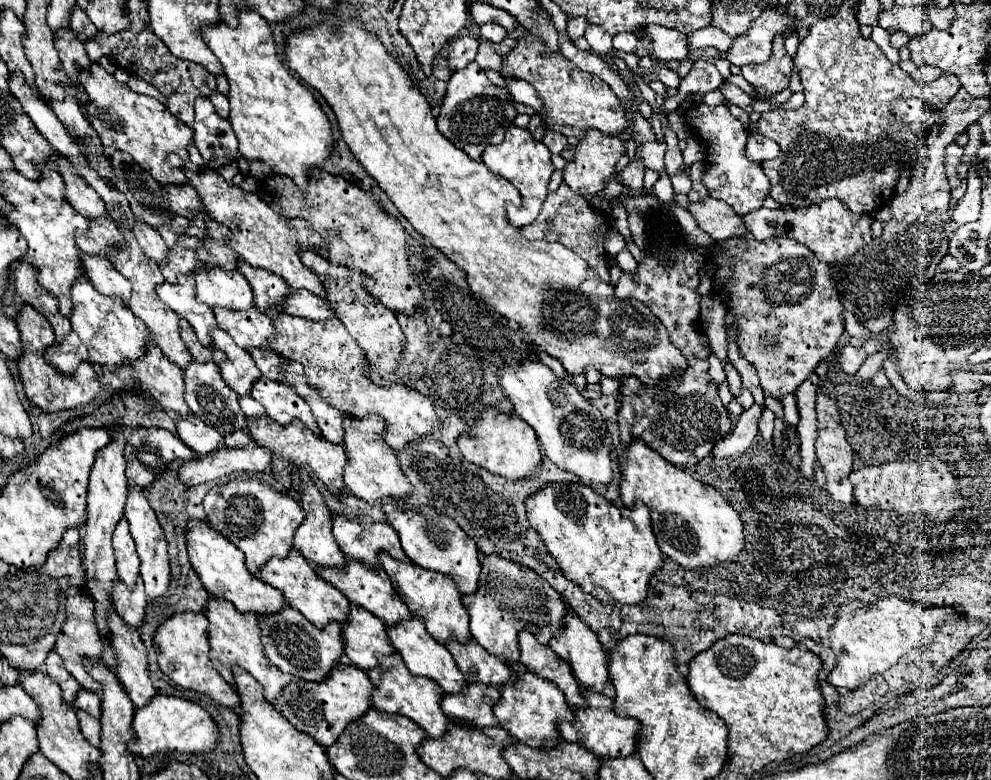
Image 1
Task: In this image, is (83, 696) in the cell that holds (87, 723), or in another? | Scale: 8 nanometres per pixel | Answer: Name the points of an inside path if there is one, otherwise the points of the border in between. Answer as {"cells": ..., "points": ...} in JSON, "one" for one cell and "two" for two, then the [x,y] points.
{"cells":"two","points":[[75,709],[83,709],[92,717],[95,717],[97,720],[100,720]]}

